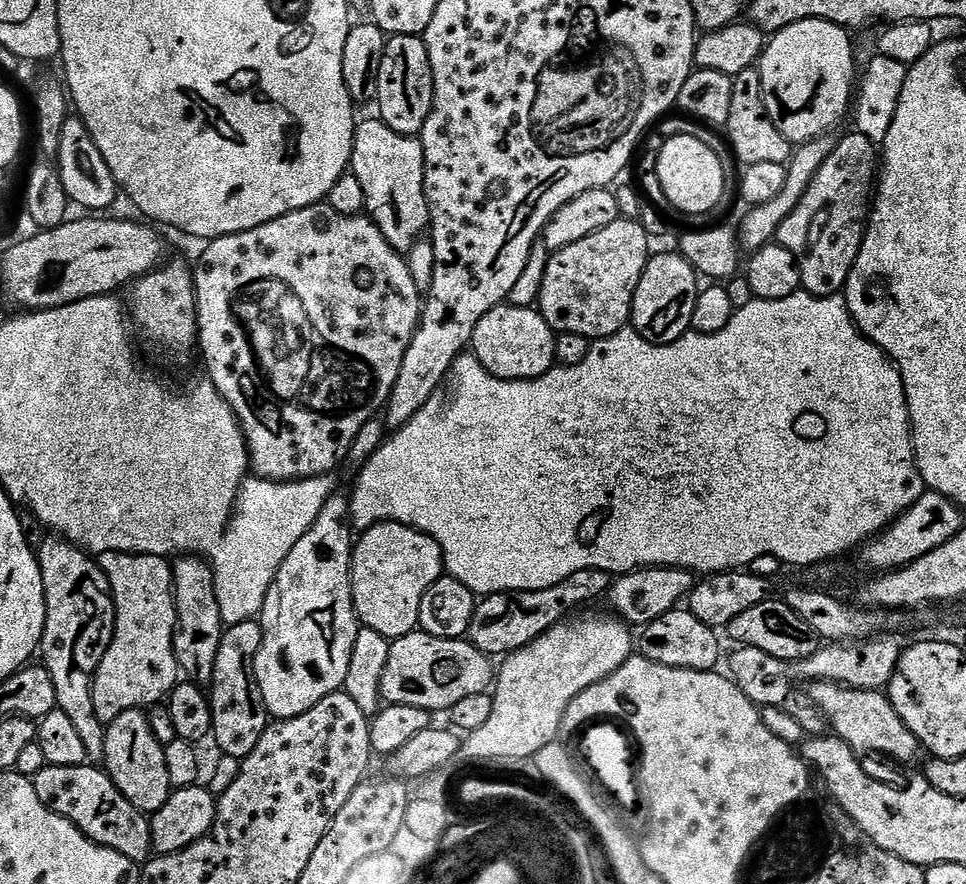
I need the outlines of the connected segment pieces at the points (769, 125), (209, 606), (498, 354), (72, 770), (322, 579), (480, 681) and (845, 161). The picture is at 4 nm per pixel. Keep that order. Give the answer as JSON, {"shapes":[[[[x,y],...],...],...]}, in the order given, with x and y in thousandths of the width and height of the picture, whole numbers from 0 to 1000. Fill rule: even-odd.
{"shapes":[[[[786,76],[773,77],[768,79],[768,84],[758,87],[756,133],[752,141],[752,157],[763,182],[770,188],[785,183],[815,186],[820,179],[821,163],[807,150],[805,143],[801,143],[793,124]]],[[[187,628],[178,638],[178,667],[182,672],[182,700],[184,702],[184,714],[180,726],[182,750],[186,752],[187,761],[198,773],[208,776],[218,775],[222,767],[222,749],[226,749],[226,731],[234,714],[226,686],[224,655],[219,648],[219,639],[205,629]]],[[[523,342],[506,351],[495,369],[491,369],[487,398],[509,425],[521,430],[552,430],[577,415],[576,382],[577,377],[554,347],[541,348]]],[[[88,862],[81,867],[56,867],[51,864],[35,879],[39,894],[39,903],[56,921],[64,921],[89,948],[98,955],[110,957],[114,962],[122,962],[130,971],[135,971],[143,980],[148,980],[158,972],[157,934],[154,924],[144,919],[131,903],[118,889],[111,872],[107,868],[96,867]]],[[[345,559],[341,561],[340,567],[333,572],[333,581],[329,581],[325,595],[321,595],[321,600],[317,604],[313,604],[313,609],[308,609],[304,622],[300,622],[300,627],[294,633],[294,639],[288,645],[286,657],[280,663],[273,678],[273,688],[267,698],[268,708],[273,716],[271,717],[271,731],[265,741],[263,768],[271,781],[271,794],[283,816],[299,814],[300,812],[308,812],[308,808],[317,808],[317,803],[329,799],[329,794],[333,794],[333,790],[353,782],[358,771],[358,758],[362,758],[362,740],[366,735],[366,726],[374,712],[374,707],[369,700],[366,676],[364,675],[364,621],[366,619],[364,602],[366,603],[366,594],[362,587],[363,581],[364,571],[359,560]]],[[[432,713],[403,727],[400,762],[395,762],[393,790],[399,798],[433,799],[448,808],[454,808],[454,805],[460,808],[465,801],[478,794],[478,790],[487,790],[487,785],[505,783],[510,777],[511,751],[509,756],[508,750],[510,751],[510,748],[483,723],[459,724]]],[[[879,148],[879,154],[869,155],[863,170],[855,183],[851,183],[851,192],[843,197],[843,206],[839,206],[839,215],[826,229],[826,233],[810,251],[803,261],[803,271],[818,287],[824,290],[828,299],[828,324],[840,335],[864,335],[873,331],[878,320],[878,311],[890,286],[894,273],[894,261],[905,230],[905,214],[909,208],[909,167],[888,148]]]]}

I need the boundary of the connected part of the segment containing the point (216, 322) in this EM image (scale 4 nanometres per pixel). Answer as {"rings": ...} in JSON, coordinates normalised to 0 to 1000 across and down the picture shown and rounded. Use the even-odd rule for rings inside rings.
{"rings":[[[340,229],[301,240],[263,260],[216,271],[212,281],[215,282],[208,287],[207,295],[201,299],[203,367],[207,370],[205,394],[208,399],[211,397],[215,411],[214,429],[248,474],[262,535],[272,543],[291,545],[347,535],[347,529],[359,521],[362,505],[375,482],[401,458],[435,364],[437,328],[424,314],[421,293],[400,274],[395,260],[380,243],[352,242]],[[271,312],[298,314],[308,328],[302,335],[313,337],[321,369],[325,369],[325,391],[308,446],[298,455],[286,452],[282,459],[271,459],[271,443],[257,389],[236,353],[244,326],[255,321],[257,314]]]}

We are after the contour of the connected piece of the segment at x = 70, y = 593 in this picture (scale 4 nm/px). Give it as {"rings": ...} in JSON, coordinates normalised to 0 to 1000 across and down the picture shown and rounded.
{"rings":[[[57,604],[47,605],[43,618],[39,621],[39,632],[48,672],[48,708],[39,734],[40,741],[46,741],[43,755],[50,759],[52,767],[56,767],[58,800],[64,808],[68,808],[68,812],[72,812],[72,817],[81,826],[85,839],[89,843],[91,860],[104,862],[107,861],[110,848],[110,820],[97,804],[95,768],[99,766],[101,753],[110,735],[116,730],[120,716],[120,683],[116,679],[116,667],[112,664],[112,652],[86,620]]]}

